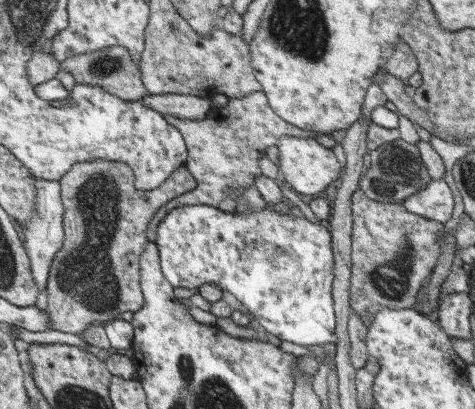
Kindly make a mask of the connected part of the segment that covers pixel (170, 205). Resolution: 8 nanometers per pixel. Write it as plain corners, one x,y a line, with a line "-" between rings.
261,91
246,94
241,98
227,99
227,106
219,107
213,116
208,114
203,120
193,121
167,115
166,121
182,131
183,138
186,139
188,157
184,168
190,172
196,187
172,198
153,214
145,231
147,240
152,243
156,239
158,224
170,210
183,205
201,204
216,211
217,204
223,198
234,198
237,193
254,186
255,180
263,178
263,157
267,150
275,150
282,136
307,138
318,135
310,130
301,130
279,118
279,115
271,110

